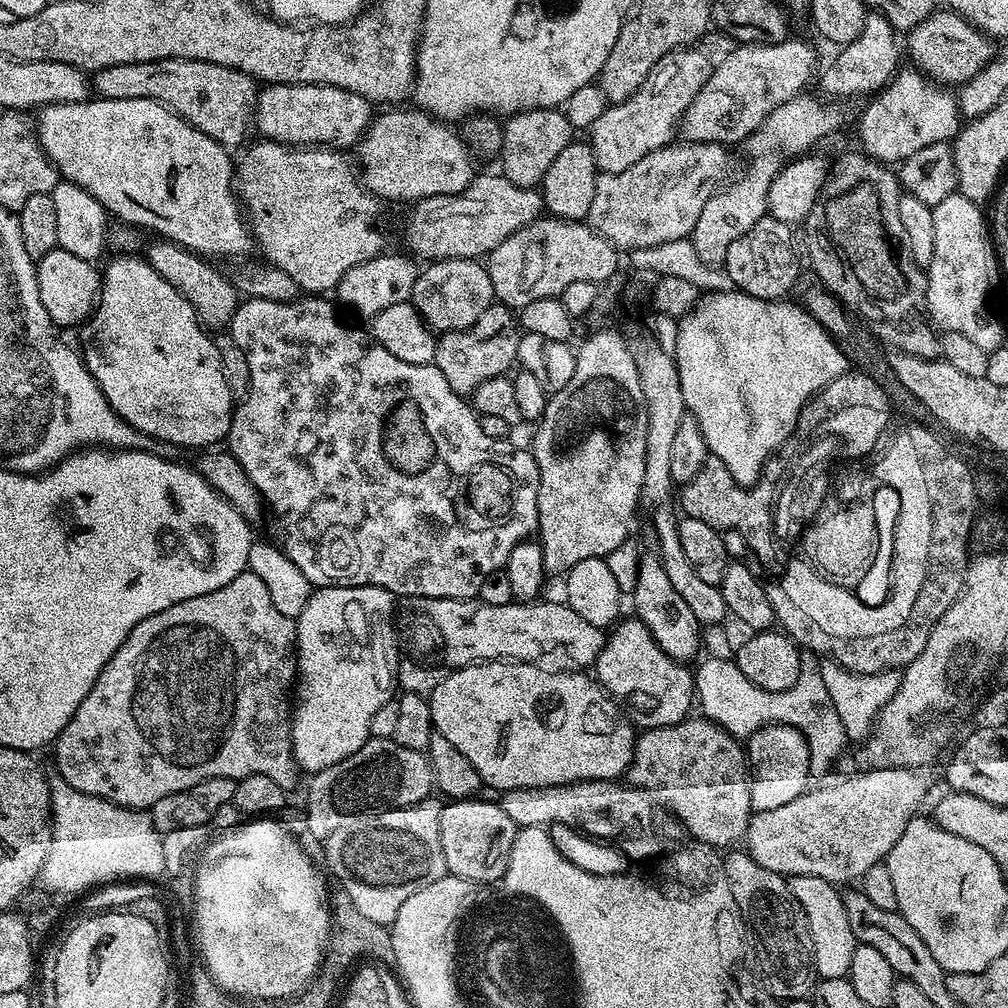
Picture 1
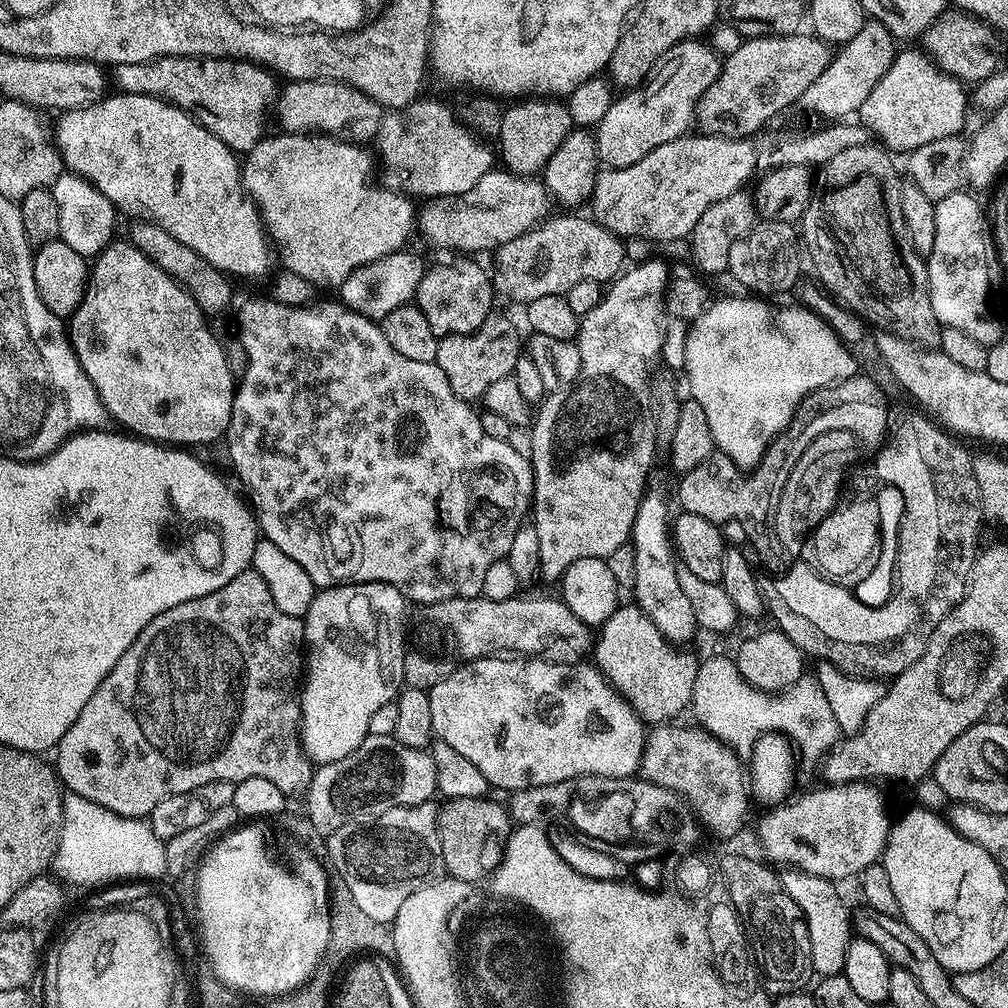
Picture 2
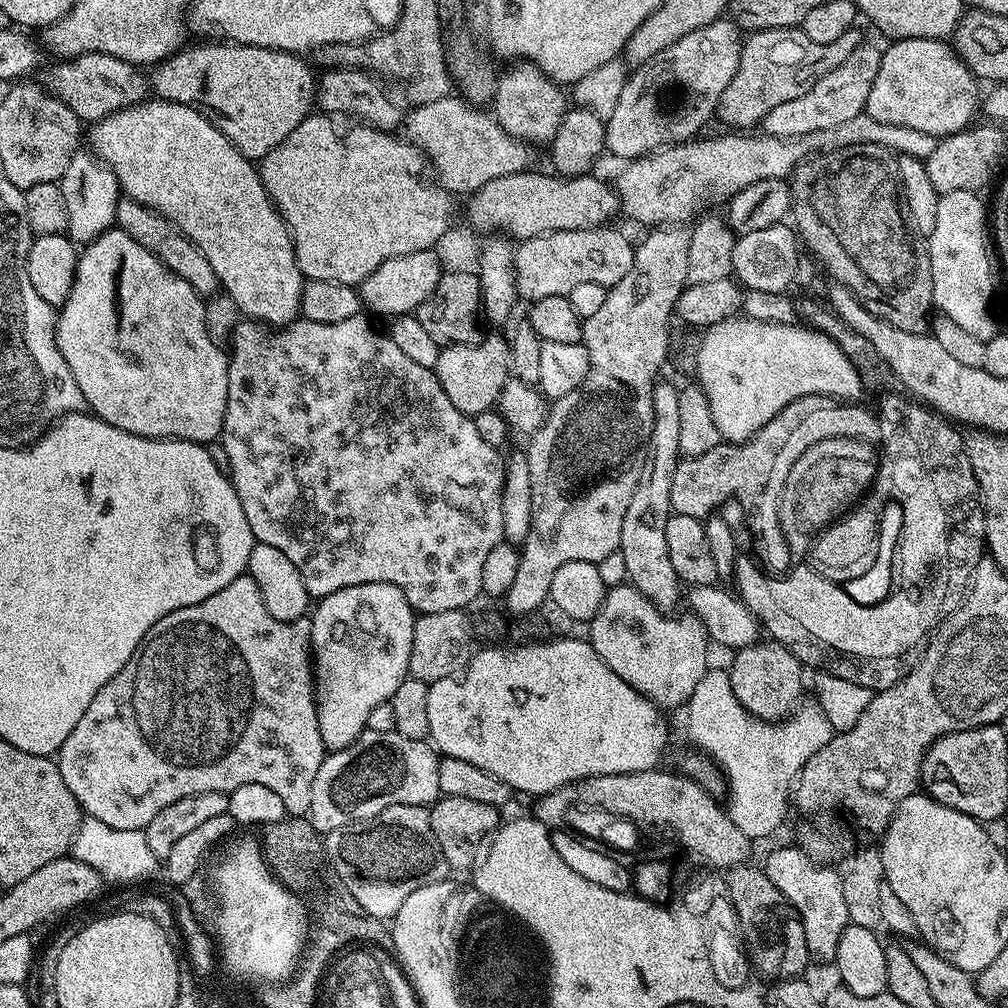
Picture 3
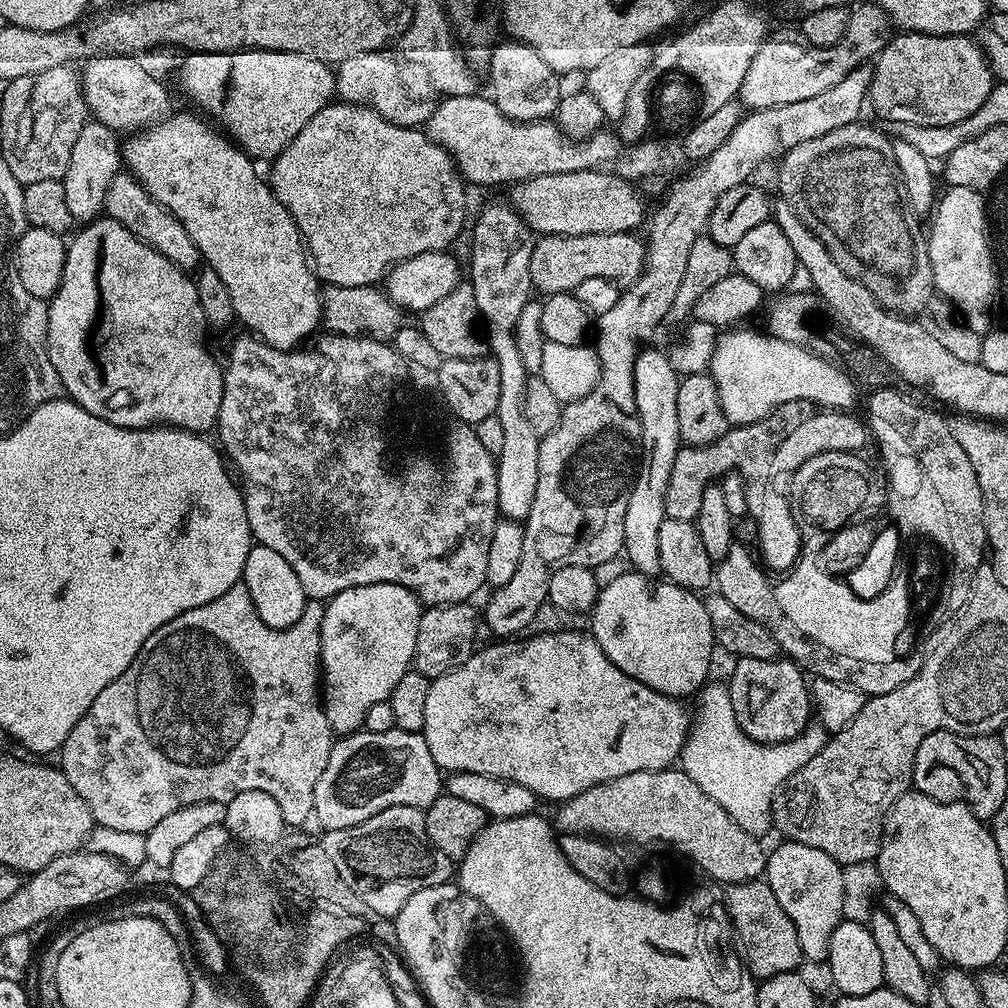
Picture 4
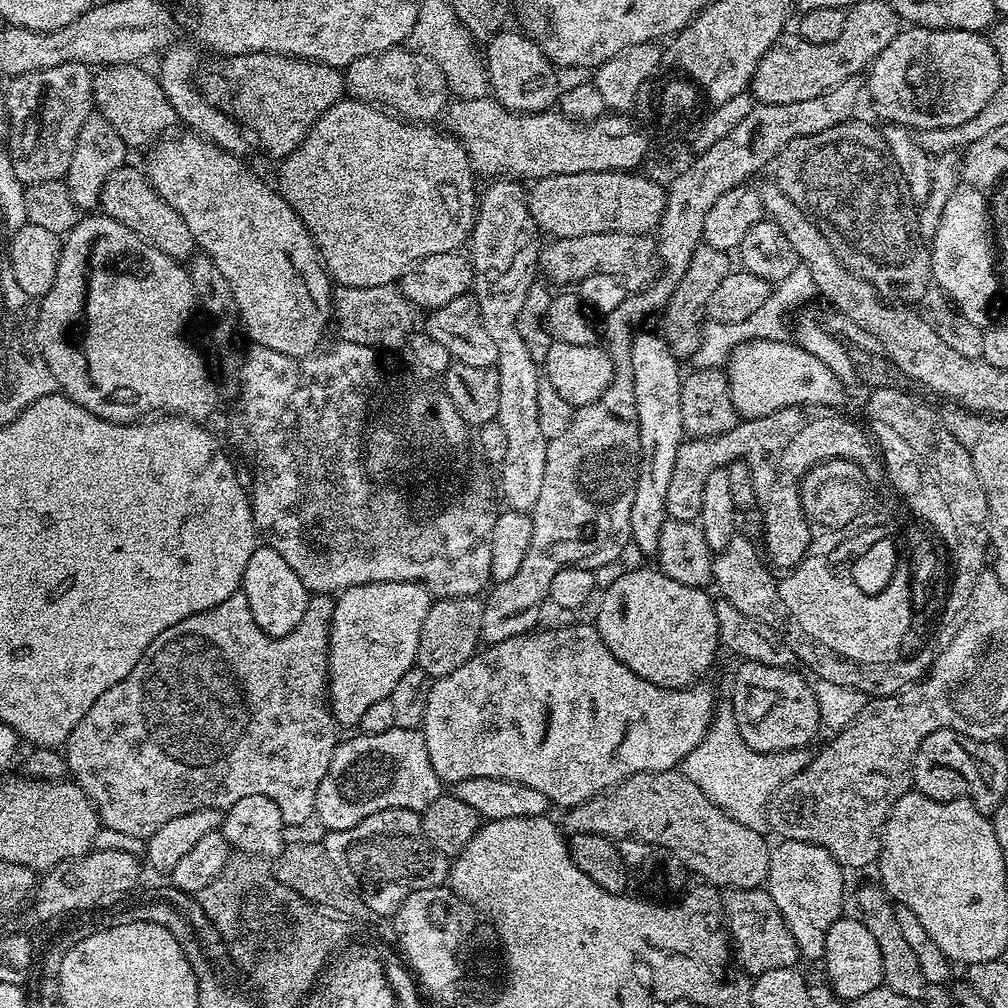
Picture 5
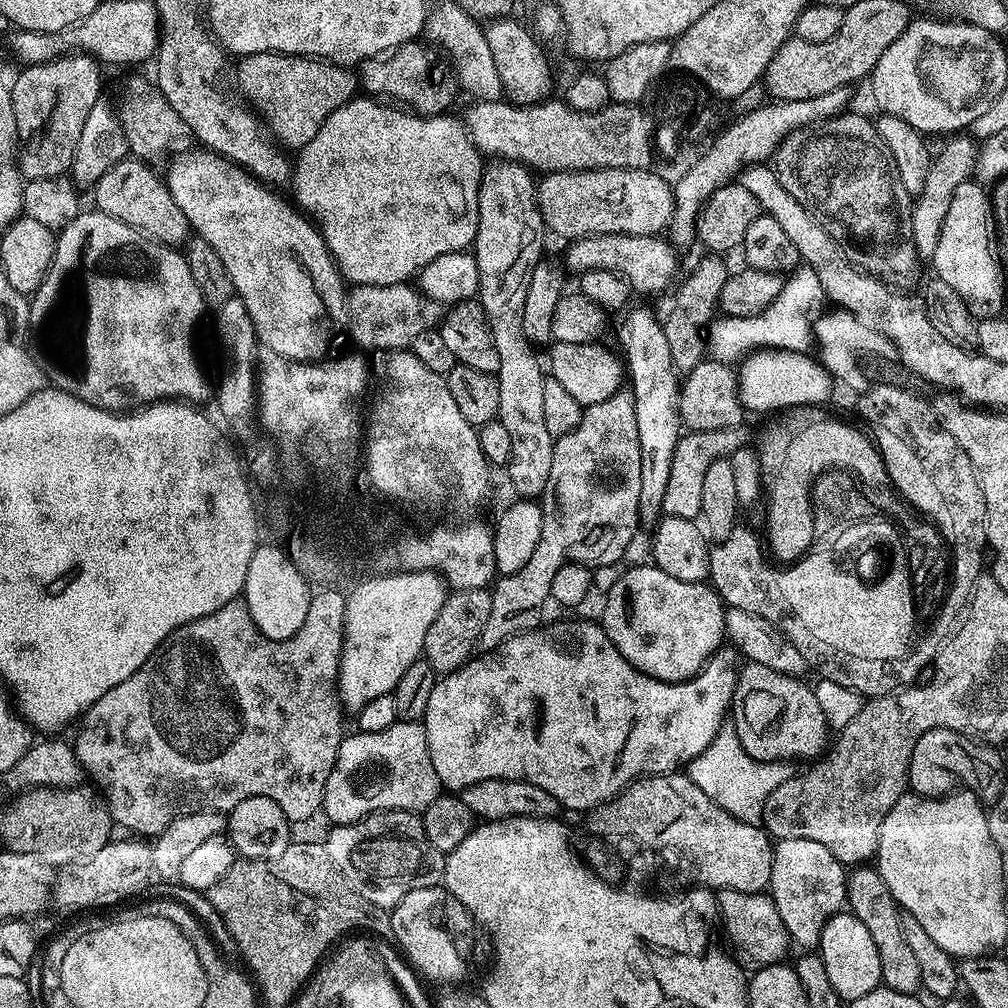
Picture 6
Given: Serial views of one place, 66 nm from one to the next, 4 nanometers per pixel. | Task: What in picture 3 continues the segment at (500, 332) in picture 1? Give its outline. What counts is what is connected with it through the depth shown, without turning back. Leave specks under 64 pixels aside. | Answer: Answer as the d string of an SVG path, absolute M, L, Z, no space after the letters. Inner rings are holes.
M503 335L477 339L470 344L449 344L441 347L438 362L434 369L446 398L458 406L467 416L475 418L483 412L491 412L497 407L502 386L510 379L508 363L508 341Z

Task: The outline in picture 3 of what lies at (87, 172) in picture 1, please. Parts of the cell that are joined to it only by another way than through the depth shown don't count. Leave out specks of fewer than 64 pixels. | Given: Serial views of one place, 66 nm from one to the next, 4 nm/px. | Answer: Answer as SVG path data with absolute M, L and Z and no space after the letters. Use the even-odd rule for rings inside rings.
M148 98L141 103L130 104L106 118L95 121L89 128L92 129L89 132L87 129L86 132L87 147L93 156L107 164L108 169L114 174L114 178L120 183L121 193L127 199L138 202L144 208L153 208L155 212L160 213L175 226L176 231L181 232L194 246L198 246L198 250L202 250L202 254L206 254L210 267L213 268L216 277L220 279L220 288L226 294L230 294L230 298L234 298L240 313L249 320L255 320L269 326L290 324L300 316L300 295L304 289L305 278L296 261L288 227L281 218L280 211L276 209L275 204L268 197L268 192L262 186L257 165L253 161L247 160L205 116L198 114L198 110L194 110L185 104L175 104L169 100L159 98Z

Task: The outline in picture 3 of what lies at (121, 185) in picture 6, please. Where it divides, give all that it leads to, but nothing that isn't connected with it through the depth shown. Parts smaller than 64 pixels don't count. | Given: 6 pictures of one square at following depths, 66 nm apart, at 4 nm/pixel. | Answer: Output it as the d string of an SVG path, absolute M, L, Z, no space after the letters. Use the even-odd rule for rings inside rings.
M121 198L116 203L115 227L130 234L130 238L134 238L134 242L138 242L138 246L146 246L146 250L150 250L150 254L158 257L171 272L178 274L178 278L190 282L190 286L194 286L194 290L201 298L215 295L216 289L220 288L220 279L216 277L213 268L210 267L206 254L202 254L202 250L198 250L198 246L190 243L181 232L176 231L175 226L169 220L155 212L153 208L144 208L138 202Z

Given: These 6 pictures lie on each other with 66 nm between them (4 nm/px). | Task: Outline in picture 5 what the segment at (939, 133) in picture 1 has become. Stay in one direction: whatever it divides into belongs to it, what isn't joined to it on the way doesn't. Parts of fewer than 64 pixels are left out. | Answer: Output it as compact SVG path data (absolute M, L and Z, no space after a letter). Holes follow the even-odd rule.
M915 26L905 27L878 54L867 76L866 92L872 95L881 121L903 124L911 130L962 126L994 98L1002 83L1000 59L987 35Z

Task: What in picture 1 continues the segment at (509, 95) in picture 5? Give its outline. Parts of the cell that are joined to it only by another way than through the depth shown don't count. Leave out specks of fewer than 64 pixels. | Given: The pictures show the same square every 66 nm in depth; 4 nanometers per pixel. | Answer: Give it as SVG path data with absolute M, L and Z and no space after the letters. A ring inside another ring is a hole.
M531 108L525 112L511 113L503 121L504 137L498 157L502 175L519 188L536 188L543 181L546 170L550 170L554 158L566 146L573 143L574 129L566 122L560 108Z

